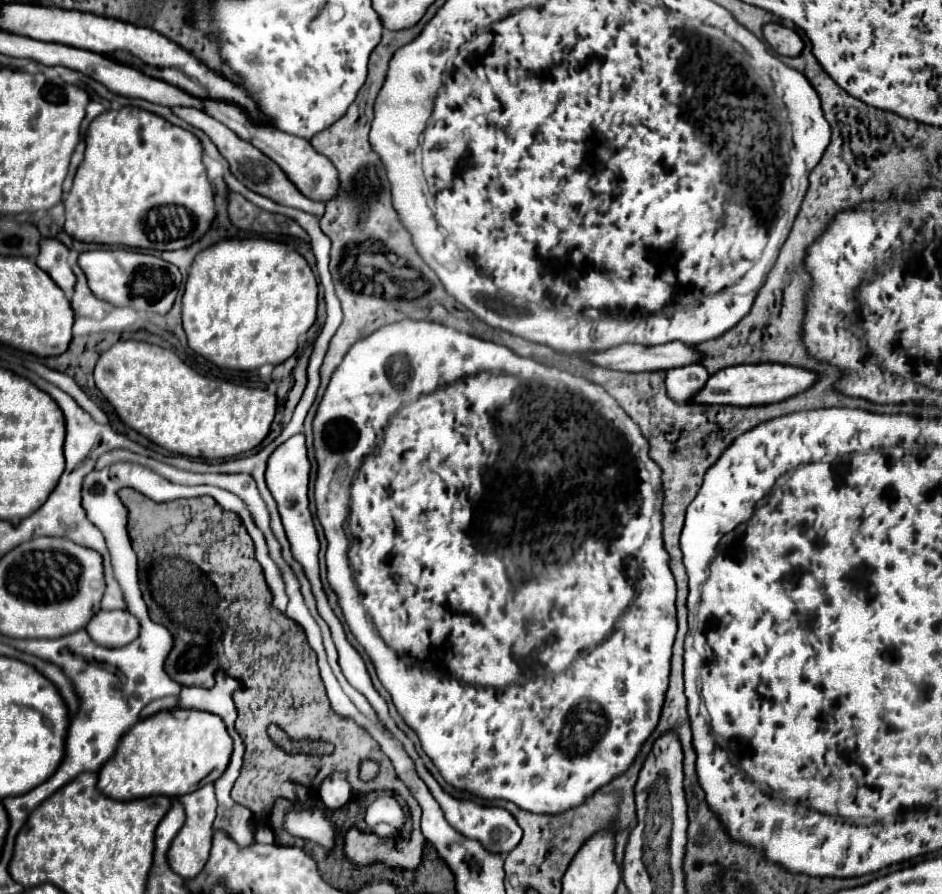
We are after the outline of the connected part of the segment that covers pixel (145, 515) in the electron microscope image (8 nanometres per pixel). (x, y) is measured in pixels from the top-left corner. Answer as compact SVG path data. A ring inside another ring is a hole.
M122 488L118 492L122 504L128 510L128 536L132 548L138 556L138 582L142 590L142 598L148 606L150 618L162 626L166 626L174 638L174 646L166 658L164 670L166 674L182 686L214 686L214 674L218 670L240 682L240 688L232 694L232 700L238 710L236 732L240 734L246 752L240 776L232 788L234 802L248 806L254 816L264 822L270 816L270 806L274 798L288 798L292 802L304 802L318 792L322 778L326 778L334 770L342 770L350 774L350 784L354 786L354 794L368 794L372 790L396 790L396 772L392 762L380 750L380 746L372 740L372 736L358 726L350 718L342 718L330 706L326 696L316 654L310 648L302 626L290 620L280 610L272 606L272 592L264 580L262 568L254 556L254 542L248 536L242 520L234 512L226 512L218 506L218 502L210 496L190 498L190 500L172 500L156 504L144 494ZM270 724L278 724L292 738L312 738L334 744L334 752L330 756L308 756L308 754L286 754L278 746L274 746L266 734ZM364 760L374 760L380 766L380 772L374 780L362 782L358 776L360 764Z

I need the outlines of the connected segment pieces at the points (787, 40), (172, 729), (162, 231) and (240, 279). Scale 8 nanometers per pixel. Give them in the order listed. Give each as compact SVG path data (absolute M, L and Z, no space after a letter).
M774 22L764 24L762 34L764 34L764 40L768 42L768 46L780 56L798 56L804 48L802 38L794 30L786 28L782 24L774 24Z
M160 710L126 732L114 756L98 770L98 788L114 800L190 794L226 770L230 750L222 718L204 710Z
M124 106L96 116L84 142L84 160L64 202L68 236L80 242L180 250L208 232L216 216L214 194L194 134L156 114Z
M264 238L222 240L202 250L188 272L182 296L182 326L188 346L220 368L256 370L264 364L282 364L298 348L298 338L308 332L316 320L318 282L308 262L282 242Z

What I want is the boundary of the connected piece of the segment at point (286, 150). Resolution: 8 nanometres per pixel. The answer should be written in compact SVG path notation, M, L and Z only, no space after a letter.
M204 100L206 102L206 112L216 118L218 122L222 122L224 126L228 126L232 132L236 132L240 138L248 140L250 144L254 144L262 154L266 154L270 160L274 160L282 170L284 174L292 180L292 184L310 200L316 200L316 202L328 202L328 200L334 200L338 196L338 190L340 190L340 180L338 180L338 170L334 168L334 164L318 154L308 140L304 138L298 138L298 136L292 136L292 134L286 134L278 128L274 130L266 130L266 126L254 126L254 122L250 122L250 118L246 118L246 110L242 108L236 108L232 106L230 102L210 102L210 100Z

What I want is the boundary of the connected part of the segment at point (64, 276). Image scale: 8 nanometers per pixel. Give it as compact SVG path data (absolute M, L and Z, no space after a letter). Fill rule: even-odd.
M46 238L42 240L42 254L34 262L64 290L66 298L72 298L76 276L68 264L68 254L70 250L62 242Z

